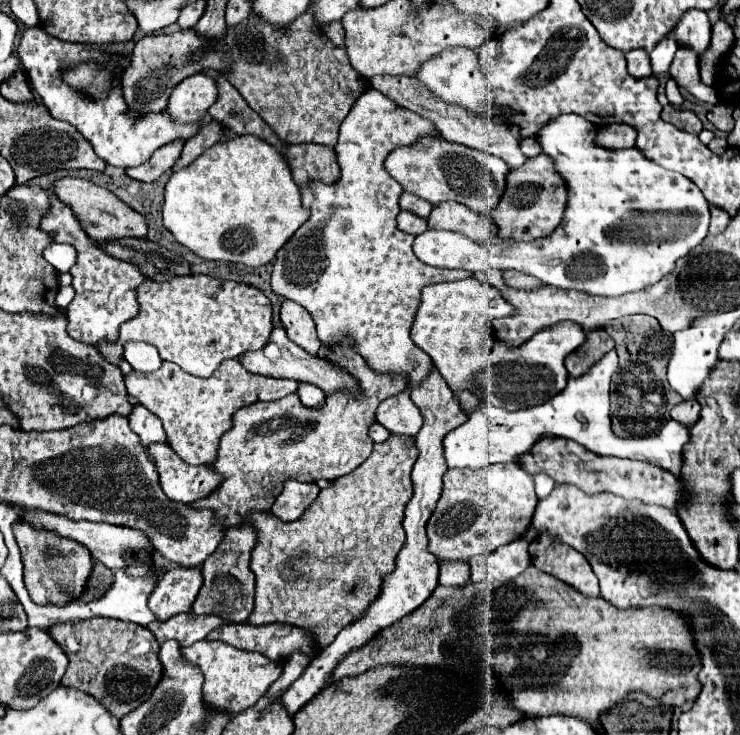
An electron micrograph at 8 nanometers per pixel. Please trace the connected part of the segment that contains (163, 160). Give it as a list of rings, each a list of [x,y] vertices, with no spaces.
[[[174,142],[174,144],[162,146],[160,150],[154,152],[154,156],[148,162],[140,164],[138,168],[126,168],[128,176],[134,178],[134,180],[140,180],[140,182],[154,182],[154,180],[158,180],[180,158],[182,146],[184,146],[184,142]]]

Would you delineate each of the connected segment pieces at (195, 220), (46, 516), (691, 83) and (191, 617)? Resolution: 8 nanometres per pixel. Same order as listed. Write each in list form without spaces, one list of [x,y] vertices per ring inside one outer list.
[[[254,136],[216,142],[188,168],[174,172],[166,184],[162,214],[164,226],[172,236],[200,258],[240,262],[252,268],[272,262],[286,240],[308,220],[308,210],[302,206],[300,188],[292,180],[286,158],[268,142]]]
[[[20,508],[18,510],[18,516],[28,522],[32,528],[36,530],[46,530],[46,532],[56,532],[58,536],[64,536],[68,540],[76,540],[78,544],[84,544],[90,552],[90,556],[98,562],[102,562],[106,568],[110,570],[120,570],[120,568],[126,568],[126,562],[124,562],[124,552],[134,552],[134,550],[148,550],[148,552],[154,552],[152,548],[152,542],[138,530],[132,530],[132,528],[126,528],[126,526],[112,526],[112,524],[106,524],[106,522],[86,522],[86,520],[70,520],[66,516],[56,516],[52,512],[40,512],[40,510],[26,510],[26,508]]]
[[[678,48],[672,66],[670,66],[670,76],[682,86],[686,92],[690,92],[696,100],[706,102],[706,104],[718,104],[716,90],[712,86],[704,86],[700,82],[700,72],[698,72],[698,56],[690,48]]]
[[[188,612],[188,614],[176,614],[166,622],[154,620],[146,628],[156,636],[158,642],[176,640],[182,646],[192,646],[194,642],[206,638],[208,632],[212,632],[222,624],[224,620],[218,616],[196,616],[194,612]]]

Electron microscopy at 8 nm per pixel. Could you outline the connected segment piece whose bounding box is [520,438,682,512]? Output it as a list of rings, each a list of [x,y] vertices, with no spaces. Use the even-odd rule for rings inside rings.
[[[542,438],[532,452],[524,454],[520,458],[524,464],[524,470],[532,476],[546,474],[554,478],[558,484],[572,484],[578,486],[584,492],[612,492],[626,500],[642,500],[644,504],[658,504],[672,512],[680,506],[682,490],[678,476],[670,474],[668,470],[654,466],[650,462],[638,462],[638,460],[620,460],[620,458],[604,458],[588,452],[580,444],[564,438]]]

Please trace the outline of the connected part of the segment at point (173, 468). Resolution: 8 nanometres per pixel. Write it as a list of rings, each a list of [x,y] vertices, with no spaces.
[[[152,444],[148,452],[160,472],[164,494],[174,502],[192,504],[212,494],[224,482],[224,476],[212,466],[184,464],[184,460],[168,444]]]

